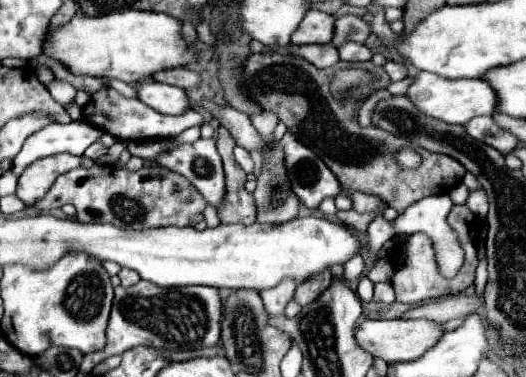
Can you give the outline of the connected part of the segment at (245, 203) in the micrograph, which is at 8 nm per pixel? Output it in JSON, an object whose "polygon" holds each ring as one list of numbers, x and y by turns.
{"polygon":[[218,127,218,151,224,163,224,175,226,175,226,195,216,207,220,223,240,223,240,225,252,225,256,219,256,207,252,193,244,189,246,183,246,173,242,167,236,163,232,149,236,147,232,135,224,129]]}

